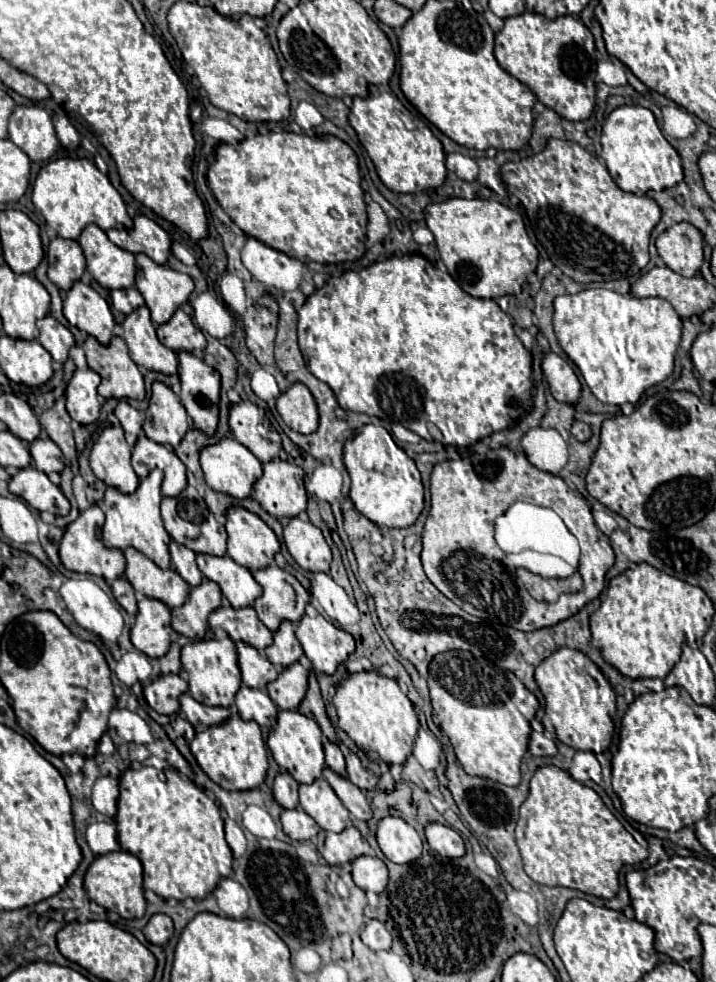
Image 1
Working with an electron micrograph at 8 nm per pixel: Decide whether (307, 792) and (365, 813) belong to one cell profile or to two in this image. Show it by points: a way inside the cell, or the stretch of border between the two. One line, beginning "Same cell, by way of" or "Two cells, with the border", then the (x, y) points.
Two cells, with the border (322, 776), (330, 784), (331, 790), (334, 790), (335, 794), (338, 795), (343, 806), (346, 806), (346, 809), (350, 811), (352, 819)

